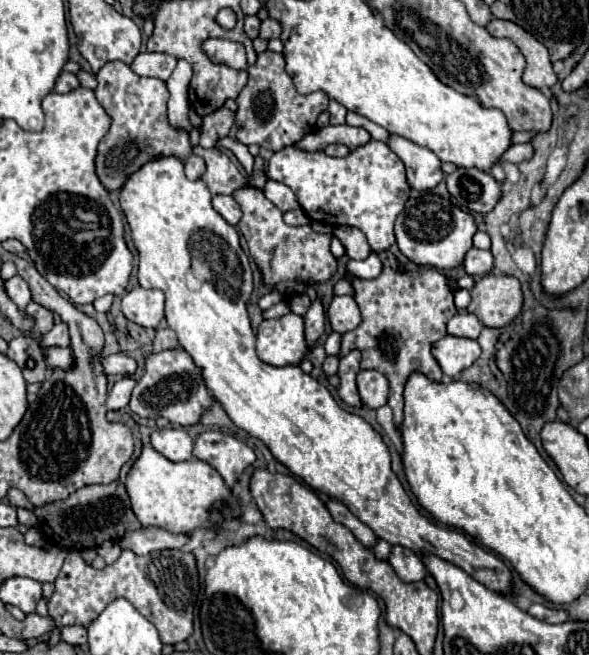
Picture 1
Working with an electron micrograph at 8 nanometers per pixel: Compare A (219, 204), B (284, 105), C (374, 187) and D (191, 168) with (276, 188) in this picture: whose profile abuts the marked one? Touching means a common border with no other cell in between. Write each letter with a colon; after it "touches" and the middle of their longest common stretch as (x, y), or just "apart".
A: apart
B: apart
C: touches (288, 187)
D: apart

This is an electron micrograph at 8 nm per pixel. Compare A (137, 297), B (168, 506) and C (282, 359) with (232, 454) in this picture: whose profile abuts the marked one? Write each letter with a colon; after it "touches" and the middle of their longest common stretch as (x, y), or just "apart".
A: apart
B: touches (214, 469)
C: apart

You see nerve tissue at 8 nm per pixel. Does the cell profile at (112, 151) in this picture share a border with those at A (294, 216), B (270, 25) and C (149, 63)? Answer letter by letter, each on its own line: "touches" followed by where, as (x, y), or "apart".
A: apart
B: apart
C: touches (145, 76)

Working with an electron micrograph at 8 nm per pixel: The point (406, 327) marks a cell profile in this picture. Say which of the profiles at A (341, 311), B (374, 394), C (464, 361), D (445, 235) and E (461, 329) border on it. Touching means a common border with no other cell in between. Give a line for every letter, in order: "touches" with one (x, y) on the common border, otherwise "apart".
A: touches (360, 315)
B: touches (384, 377)
C: touches (434, 356)
D: touches (433, 267)
E: touches (447, 321)

